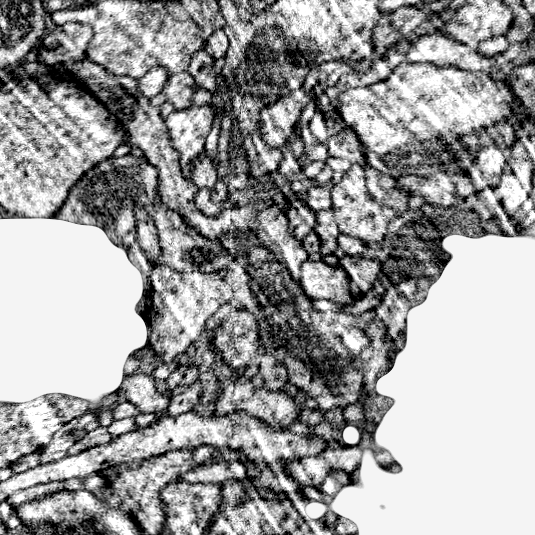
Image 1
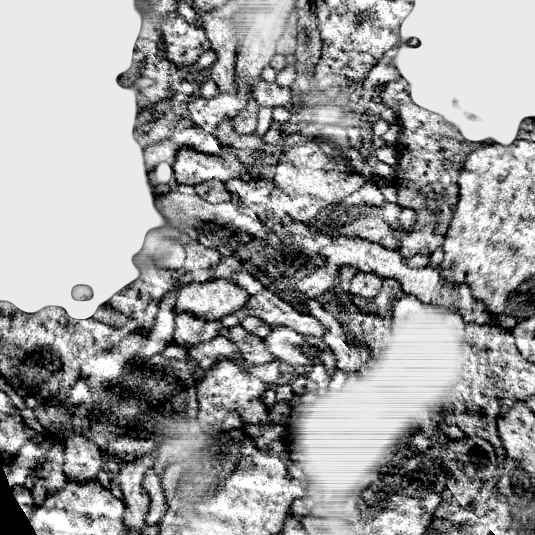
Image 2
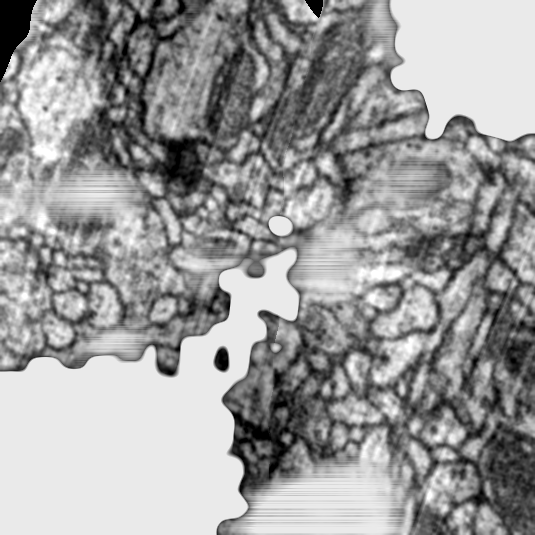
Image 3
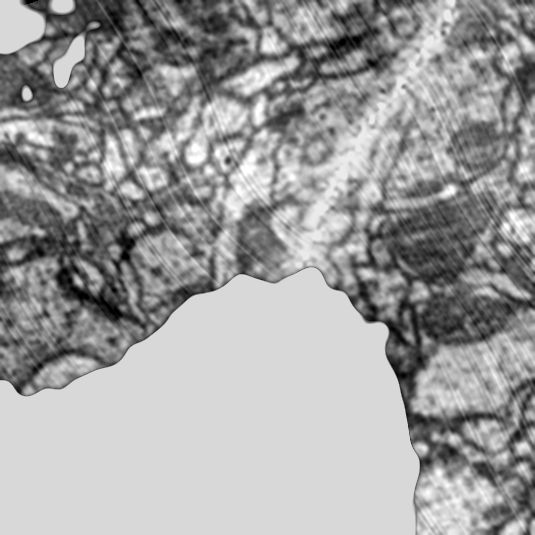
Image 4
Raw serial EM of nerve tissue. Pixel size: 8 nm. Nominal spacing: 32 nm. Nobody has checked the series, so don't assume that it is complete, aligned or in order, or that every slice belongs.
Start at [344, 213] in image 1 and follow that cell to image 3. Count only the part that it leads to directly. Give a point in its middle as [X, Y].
[249, 182]

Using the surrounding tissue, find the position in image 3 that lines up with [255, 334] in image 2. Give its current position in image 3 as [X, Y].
[259, 241]

